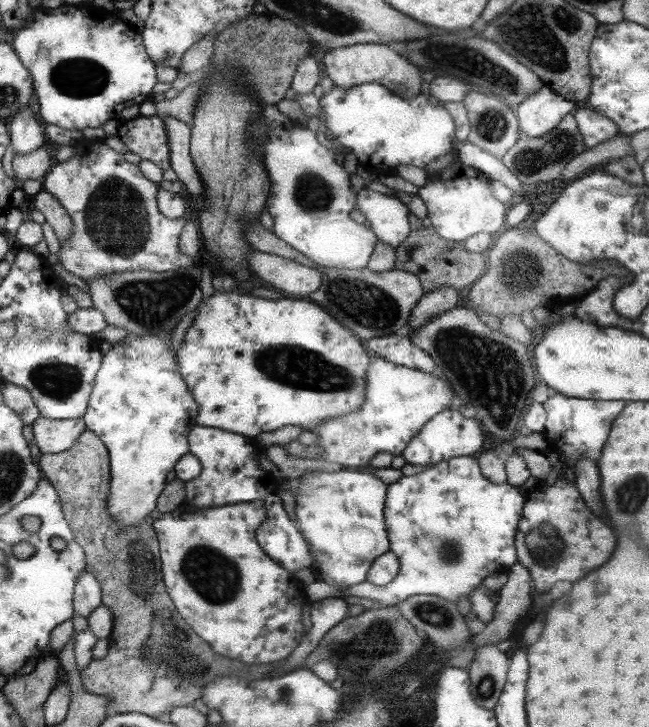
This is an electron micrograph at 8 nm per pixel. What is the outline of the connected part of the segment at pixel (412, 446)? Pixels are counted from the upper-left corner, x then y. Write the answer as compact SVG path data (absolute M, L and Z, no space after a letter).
M450 408L430 419L430 422L426 423L422 431L414 437L413 442L410 442L406 450L402 451L401 456L408 464L435 465L458 456L472 456L478 450L484 450L482 442L484 442L484 434L476 418L464 418L457 408Z

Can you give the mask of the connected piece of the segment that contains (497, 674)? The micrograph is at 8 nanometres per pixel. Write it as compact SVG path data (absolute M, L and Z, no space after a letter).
M478 646L476 658L470 664L472 697L484 709L494 709L507 682L509 659L496 646Z

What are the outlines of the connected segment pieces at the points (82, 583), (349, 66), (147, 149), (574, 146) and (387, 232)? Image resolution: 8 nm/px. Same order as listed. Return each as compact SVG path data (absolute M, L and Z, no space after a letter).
M86 570L78 576L73 594L73 606L76 609L74 615L84 616L87 619L90 612L94 612L100 604L103 604L100 583Z
M366 43L329 49L322 64L326 68L324 75L331 78L336 87L345 89L364 83L380 83L399 97L412 98L420 95L422 78L418 68L400 54L396 54L392 45Z
M136 115L133 119L121 121L117 135L141 160L150 160L163 170L171 168L168 133L164 119L159 115Z
M570 113L562 119L553 131L546 133L540 138L530 138L521 130L521 138L516 144L501 158L502 164L518 177L522 184L536 184L536 182L550 182L562 176L568 163L582 154L586 150L582 142L582 134L578 130L576 118Z
M364 188L358 193L357 208L380 242L396 248L410 235L408 208L395 196Z

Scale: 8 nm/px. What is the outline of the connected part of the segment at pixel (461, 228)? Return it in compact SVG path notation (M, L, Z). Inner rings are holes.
M456 159L451 165L429 176L419 194L428 207L428 217L433 228L452 242L462 243L470 236L482 232L492 236L498 235L498 230L504 226L504 220L507 220L509 206L504 206L492 196L490 178Z

